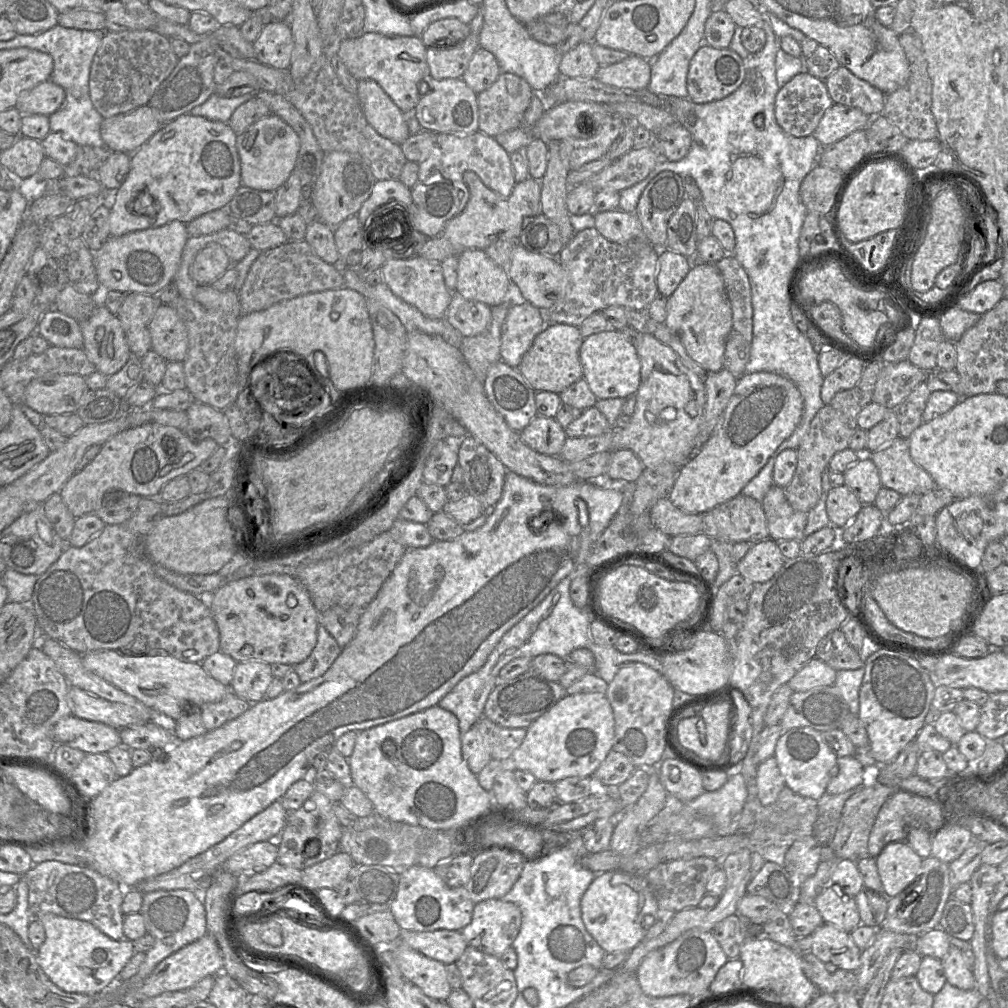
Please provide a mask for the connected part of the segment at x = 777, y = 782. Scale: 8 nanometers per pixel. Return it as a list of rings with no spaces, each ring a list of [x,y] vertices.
[[[774,755],[757,766],[756,800],[759,805],[769,806],[774,804],[784,786],[785,780]]]

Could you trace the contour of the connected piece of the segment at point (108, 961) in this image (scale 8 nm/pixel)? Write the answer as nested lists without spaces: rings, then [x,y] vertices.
[[[47,913],[36,918],[43,925],[46,938],[35,952],[37,964],[60,989],[96,996],[117,981],[117,976],[134,955],[129,939],[113,940],[87,921]]]

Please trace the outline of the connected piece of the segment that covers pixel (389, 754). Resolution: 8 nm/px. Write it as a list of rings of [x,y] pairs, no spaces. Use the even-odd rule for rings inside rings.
[[[438,705],[420,712],[410,714],[400,719],[378,725],[358,733],[352,755],[348,758],[350,765],[350,784],[357,786],[370,799],[374,806],[374,812],[394,822],[402,822],[413,826],[421,826],[428,830],[457,831],[458,827],[467,819],[478,815],[489,807],[493,802],[492,790],[485,790],[478,781],[462,754],[461,731],[457,717]]]

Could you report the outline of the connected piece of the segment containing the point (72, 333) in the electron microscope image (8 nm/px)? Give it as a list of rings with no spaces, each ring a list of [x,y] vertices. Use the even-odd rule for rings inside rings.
[[[56,308],[45,311],[39,320],[36,332],[50,345],[83,349],[84,340],[79,322]]]

